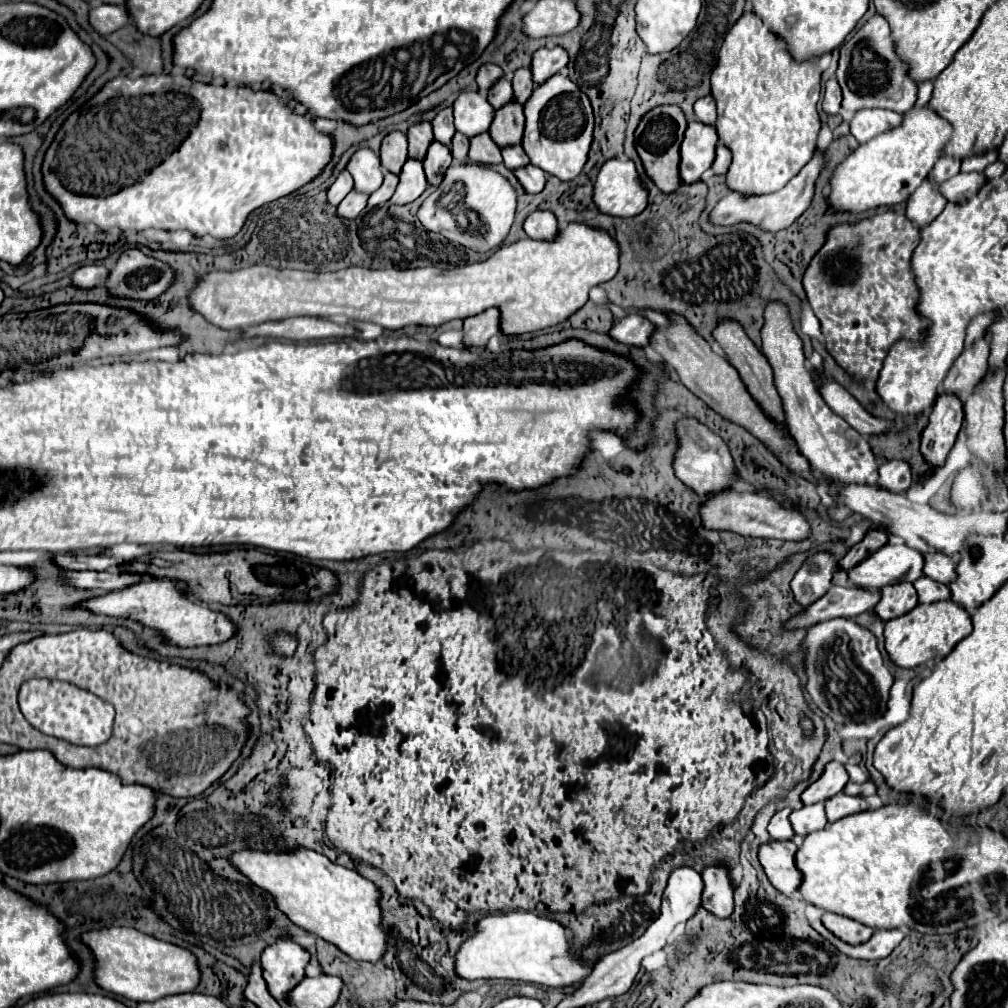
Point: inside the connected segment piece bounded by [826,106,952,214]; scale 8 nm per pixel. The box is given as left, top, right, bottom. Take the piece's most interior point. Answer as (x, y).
(883, 172)

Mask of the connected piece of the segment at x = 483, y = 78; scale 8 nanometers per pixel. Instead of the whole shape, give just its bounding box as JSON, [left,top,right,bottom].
[476,64,504,92]

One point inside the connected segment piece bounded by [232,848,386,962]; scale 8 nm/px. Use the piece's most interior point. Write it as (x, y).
(337, 904)

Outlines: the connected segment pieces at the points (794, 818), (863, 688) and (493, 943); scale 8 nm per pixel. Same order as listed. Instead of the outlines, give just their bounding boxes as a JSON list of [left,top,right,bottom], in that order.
[[790,804,828,836],[802,618,894,724],[454,912,592,986]]

